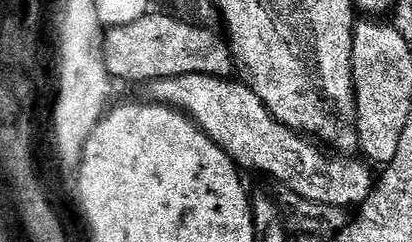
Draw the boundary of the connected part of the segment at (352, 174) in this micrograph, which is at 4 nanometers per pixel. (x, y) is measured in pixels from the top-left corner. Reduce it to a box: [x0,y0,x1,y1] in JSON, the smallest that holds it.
[149,76,376,208]

